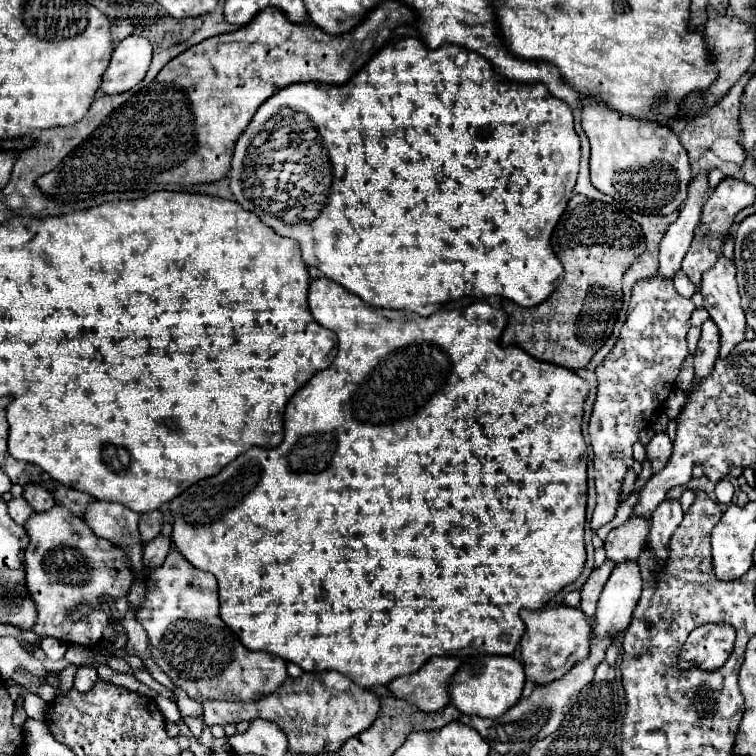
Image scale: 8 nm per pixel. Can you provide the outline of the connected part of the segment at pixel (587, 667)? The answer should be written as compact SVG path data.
M592 637L590 639L590 655L576 663L576 667L572 671L568 671L562 679L556 679L548 685L538 685L530 697L526 699L520 699L512 709L508 709L502 717L496 717L496 719L480 719L476 715L462 715L460 721L474 727L486 741L488 745L504 755L504 753L528 753L530 747L540 741L540 737L548 737L552 735L560 723L564 721L566 713L572 709L572 705L578 701L578 693L582 691L584 685L588 685L594 677L594 669L604 661L606 657L606 649L608 649L610 641L608 637Z

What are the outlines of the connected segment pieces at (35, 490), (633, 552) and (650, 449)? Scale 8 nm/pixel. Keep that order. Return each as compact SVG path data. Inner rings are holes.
M24 485L24 499L30 503L30 507L34 511L46 511L50 507L54 507L54 499L52 495L42 487L42 485Z
M632 515L624 525L612 529L604 541L606 555L620 563L624 559L636 559L646 547L650 533L650 521L640 515Z
M656 433L652 441L646 445L646 459L652 465L652 473L658 473L672 455L672 441L666 433Z

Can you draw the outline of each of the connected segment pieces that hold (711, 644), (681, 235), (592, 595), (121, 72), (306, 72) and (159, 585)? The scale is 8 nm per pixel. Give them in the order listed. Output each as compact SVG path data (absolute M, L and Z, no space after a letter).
M710 623L694 629L680 651L678 657L680 671L684 673L692 667L704 671L720 669L728 661L734 649L734 641L736 631L732 625L726 623Z
M700 173L696 179L692 179L688 189L688 199L684 201L678 219L668 227L660 241L660 265L658 265L658 277L674 279L674 275L680 271L680 263L690 247L692 233L696 225L700 223L700 209L706 201L710 187L708 187L708 175Z
M606 559L600 567L596 567L596 569L592 571L592 575L586 579L586 583L584 583L584 587L582 587L580 609L582 609L590 619L594 619L596 603L598 603L598 599L600 599L600 593L602 593L606 581L608 581L612 569L614 569L614 563L612 563L610 559Z
M132 35L124 39L112 55L112 61L102 77L102 93L116 95L138 85L152 61L152 43L146 37Z
M398 1L380 3L370 15L346 35L328 35L322 29L308 25L292 25L278 9L264 9L252 25L246 25L234 33L224 33L218 37L210 37L200 45L180 53L174 57L158 75L148 89L140 89L134 93L120 109L114 109L104 123L82 143L78 145L60 167L50 173L38 177L36 187L56 203L72 203L72 201L90 201L90 207L108 203L104 195L114 193L138 193L130 199L142 197L148 191L150 183L176 183L176 185L200 185L214 183L226 177L234 153L234 145L252 121L256 109L280 91L288 83L298 81L320 81L328 85L344 85L352 75L356 75L364 63L376 55L392 31L402 23L414 21L416 15L412 9Z
M170 549L164 565L150 573L138 621L150 637L154 661L188 697L250 701L272 693L288 677L282 657L250 651L238 641L218 615L216 577L188 565L176 549Z

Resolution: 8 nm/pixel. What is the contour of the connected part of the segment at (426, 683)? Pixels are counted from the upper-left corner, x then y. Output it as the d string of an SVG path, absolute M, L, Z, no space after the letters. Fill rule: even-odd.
M432 657L418 673L398 677L388 687L394 697L408 699L424 711L440 711L450 703L448 687L460 665L456 657Z

